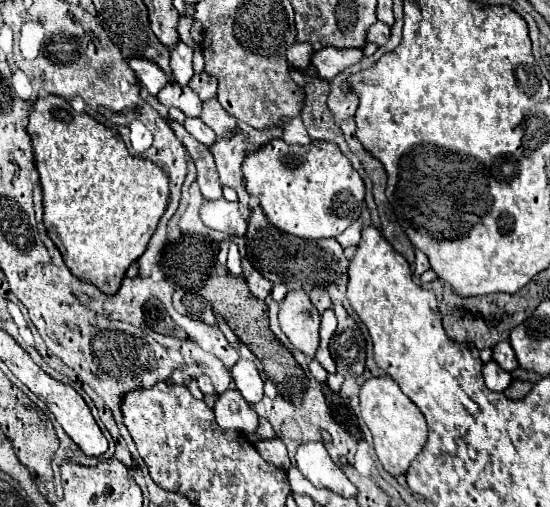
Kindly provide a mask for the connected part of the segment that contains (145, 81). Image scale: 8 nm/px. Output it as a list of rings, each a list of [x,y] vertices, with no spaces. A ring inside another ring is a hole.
[[[128,60],[130,68],[134,70],[138,82],[152,94],[156,96],[166,84],[168,84],[168,76],[150,60]]]

